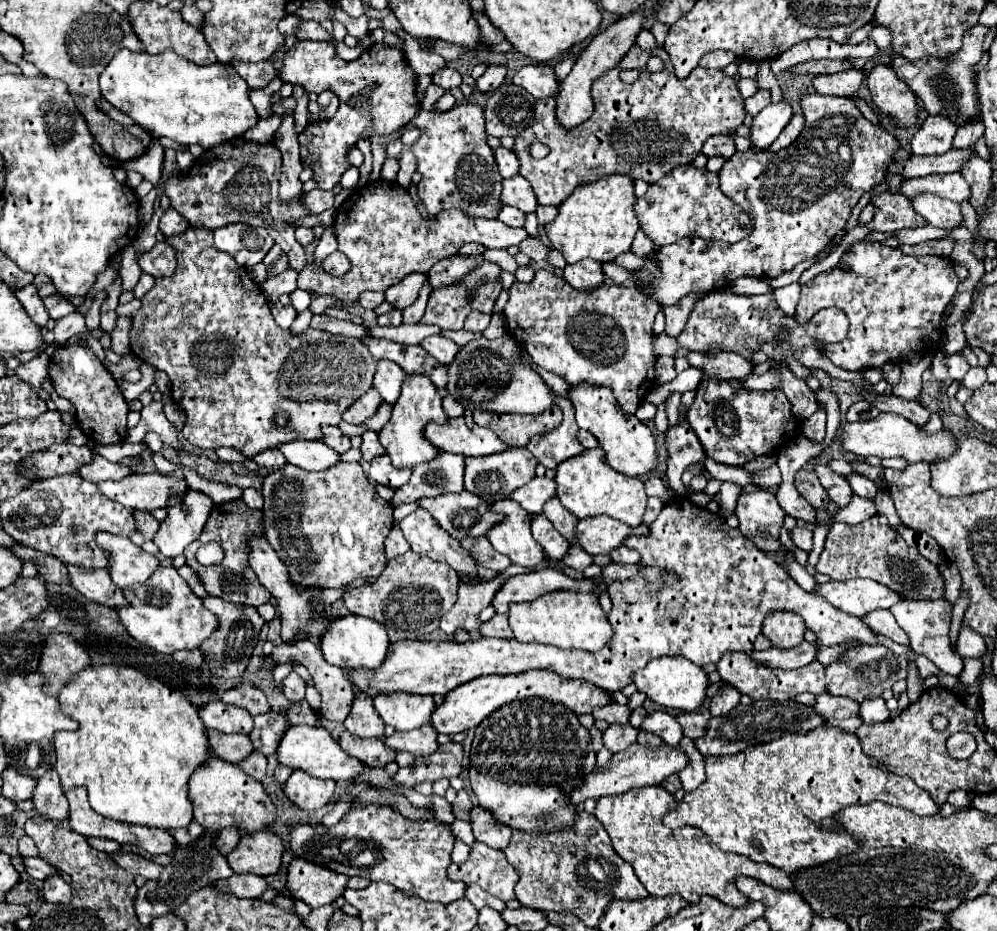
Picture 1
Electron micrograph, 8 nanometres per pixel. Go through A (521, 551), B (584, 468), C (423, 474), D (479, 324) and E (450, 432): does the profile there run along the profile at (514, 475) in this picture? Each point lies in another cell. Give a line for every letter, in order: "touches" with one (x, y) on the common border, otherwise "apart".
A: touches (499, 500)
B: apart
C: touches (463, 473)
D: apart
E: touches (487, 455)

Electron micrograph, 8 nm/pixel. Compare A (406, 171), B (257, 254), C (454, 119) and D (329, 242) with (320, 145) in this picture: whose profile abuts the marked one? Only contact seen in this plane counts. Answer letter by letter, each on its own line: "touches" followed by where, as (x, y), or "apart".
A: apart
B: apart
C: touches (415, 115)
D: apart

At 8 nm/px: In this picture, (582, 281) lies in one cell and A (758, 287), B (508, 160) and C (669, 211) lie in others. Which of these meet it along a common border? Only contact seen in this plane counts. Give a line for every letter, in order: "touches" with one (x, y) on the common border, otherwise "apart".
A: apart
B: apart
C: apart

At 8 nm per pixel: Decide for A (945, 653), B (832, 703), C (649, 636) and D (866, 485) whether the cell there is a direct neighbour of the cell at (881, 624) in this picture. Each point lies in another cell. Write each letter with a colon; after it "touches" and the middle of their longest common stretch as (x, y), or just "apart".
A: touches (900, 627)
B: apart
C: touches (868, 626)
D: apart

